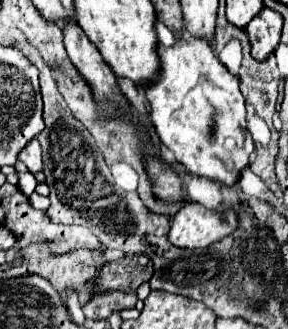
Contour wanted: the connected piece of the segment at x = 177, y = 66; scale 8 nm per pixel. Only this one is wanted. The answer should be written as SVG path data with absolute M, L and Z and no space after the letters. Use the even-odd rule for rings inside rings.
M177 37L173 47L159 45L159 59L159 79L145 87L145 95L151 103L151 121L161 143L173 151L187 173L231 187L239 181L241 171L249 167L249 157L255 151L245 121L245 97L241 95L239 79L219 63L207 41L191 39L185 43Z

